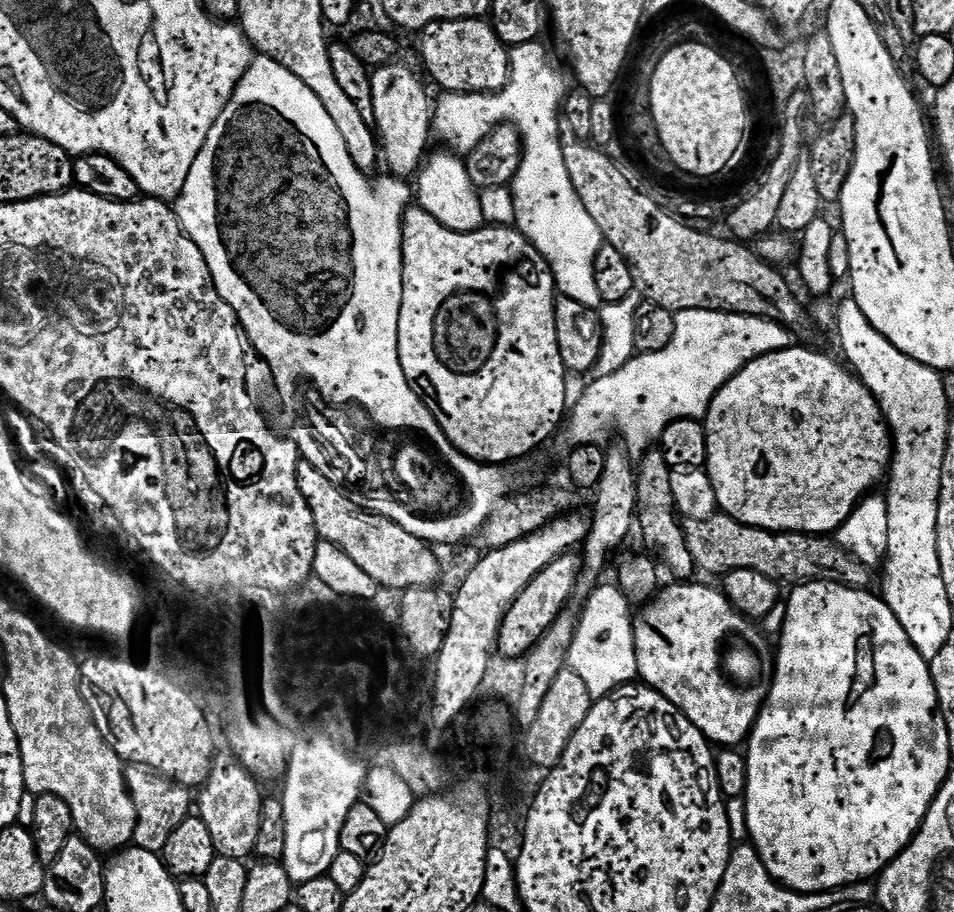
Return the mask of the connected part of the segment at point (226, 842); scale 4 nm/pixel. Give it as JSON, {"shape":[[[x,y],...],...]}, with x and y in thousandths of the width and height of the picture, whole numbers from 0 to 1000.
{"shape":[[[227,837],[221,851],[209,865],[208,894],[212,901],[216,901],[220,919],[224,919],[227,939],[259,944],[260,938],[263,940],[268,933],[270,906],[275,901],[275,884],[279,873],[273,870],[274,861],[269,852],[259,846],[255,838],[242,837]]]}

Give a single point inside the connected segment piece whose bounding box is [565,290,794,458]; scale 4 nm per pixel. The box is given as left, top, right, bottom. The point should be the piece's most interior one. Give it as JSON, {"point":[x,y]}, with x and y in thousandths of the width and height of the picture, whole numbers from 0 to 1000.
{"point":[669,438]}

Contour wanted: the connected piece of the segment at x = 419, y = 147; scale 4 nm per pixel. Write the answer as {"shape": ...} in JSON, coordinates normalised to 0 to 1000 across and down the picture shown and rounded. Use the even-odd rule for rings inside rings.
{"shape":[[[419,69],[401,70],[390,79],[392,121],[389,130],[392,133],[392,144],[400,163],[401,179],[407,179],[408,186],[415,193],[435,194],[445,174],[449,148],[454,148],[455,145],[455,110],[454,106],[449,106],[449,101],[440,89],[441,80],[436,80],[428,70]]]}

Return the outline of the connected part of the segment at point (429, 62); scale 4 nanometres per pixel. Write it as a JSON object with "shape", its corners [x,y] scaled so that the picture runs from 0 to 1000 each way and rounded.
{"shape":[[[510,21],[464,22],[439,36],[443,78],[453,82],[465,101],[521,101],[532,93],[537,81],[534,54],[524,45]]]}

